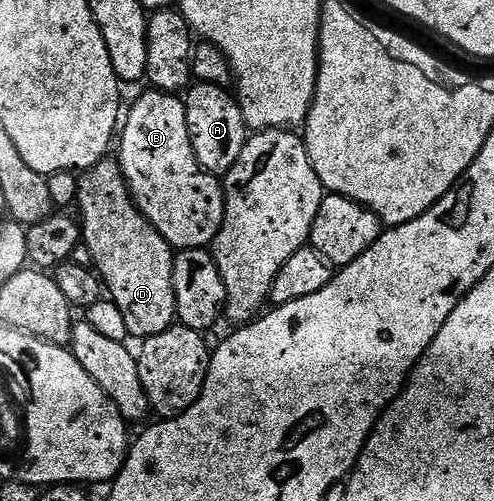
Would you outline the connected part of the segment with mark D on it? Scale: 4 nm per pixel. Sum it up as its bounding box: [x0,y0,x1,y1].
[77,159,178,339]

